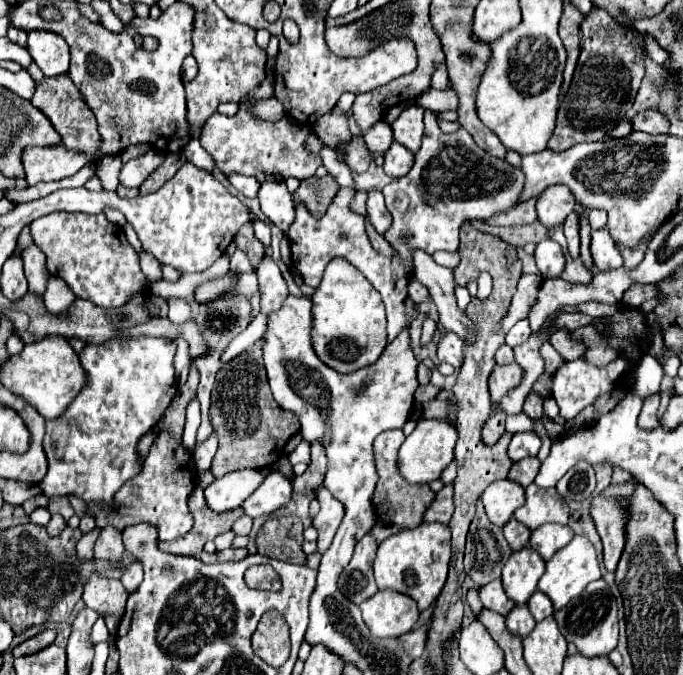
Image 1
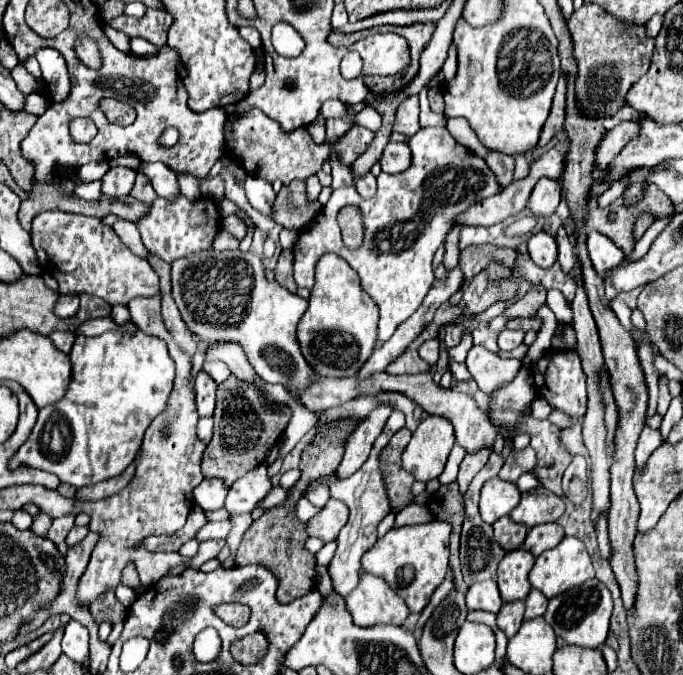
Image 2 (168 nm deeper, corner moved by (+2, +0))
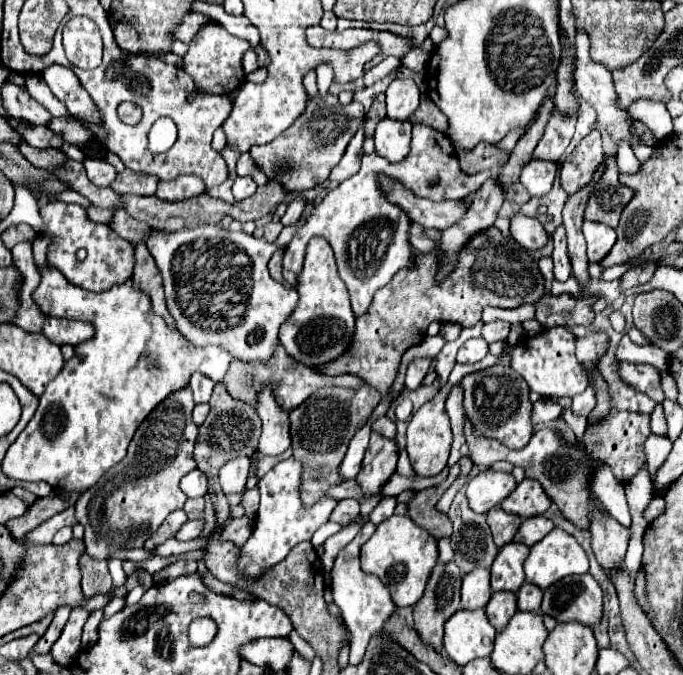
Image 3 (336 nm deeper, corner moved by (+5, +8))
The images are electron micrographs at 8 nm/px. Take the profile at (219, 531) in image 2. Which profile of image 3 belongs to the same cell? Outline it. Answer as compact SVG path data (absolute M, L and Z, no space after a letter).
M203 519L187 521L187 523L185 523L185 525L179 529L179 533L175 535L175 539L181 539L181 541L189 541L189 539L195 539L197 535L201 535L203 527L205 527L205 521L203 521Z

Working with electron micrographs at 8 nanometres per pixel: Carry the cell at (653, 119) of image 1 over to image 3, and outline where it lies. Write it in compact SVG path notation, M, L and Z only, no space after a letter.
M591 131L581 143L575 147L571 155L563 159L561 169L561 185L567 193L573 193L575 189L583 187L587 181L591 181L591 173L601 163L601 133Z

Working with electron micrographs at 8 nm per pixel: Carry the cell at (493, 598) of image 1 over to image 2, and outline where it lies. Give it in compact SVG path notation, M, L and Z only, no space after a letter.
M496 581L474 583L466 593L466 607L468 607L468 611L498 613L502 607L502 597L498 593Z

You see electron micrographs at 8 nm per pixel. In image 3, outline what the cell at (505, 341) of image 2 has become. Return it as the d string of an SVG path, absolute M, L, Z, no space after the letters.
M493 321L493 323L485 323L483 325L483 339L487 343L495 343L495 341L507 341L511 331L511 323L505 321Z

